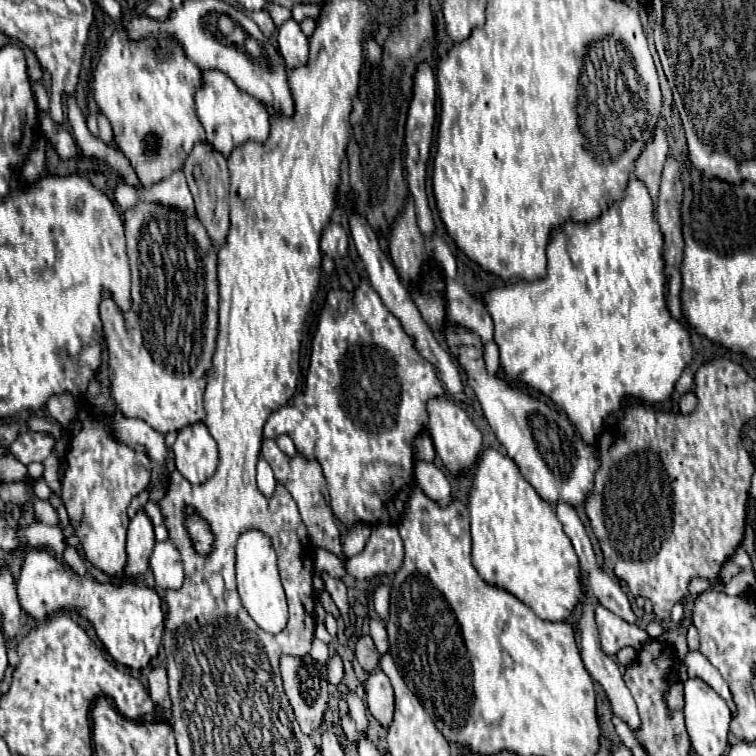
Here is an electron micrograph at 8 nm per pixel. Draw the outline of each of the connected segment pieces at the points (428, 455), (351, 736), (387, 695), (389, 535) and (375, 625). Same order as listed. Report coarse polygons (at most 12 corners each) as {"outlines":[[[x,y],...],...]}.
{"outlines":[[[427,431],[415,437],[415,461],[435,459],[433,441]],[[349,713],[341,715],[341,731],[349,743],[359,741],[355,721]],[[379,667],[365,695],[371,715],[387,729],[393,717],[393,687]],[[375,523],[363,553],[345,559],[355,579],[401,567],[393,523]],[[371,621],[371,637],[381,655],[387,653],[387,631],[383,623]]]}

